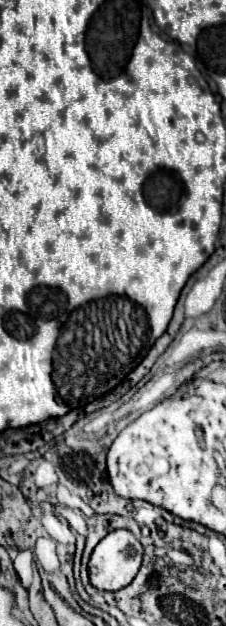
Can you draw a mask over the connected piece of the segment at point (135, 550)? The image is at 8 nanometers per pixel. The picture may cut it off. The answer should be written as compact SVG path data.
M128 529L110 531L92 551L90 583L100 591L118 591L132 583L142 565L142 545Z

